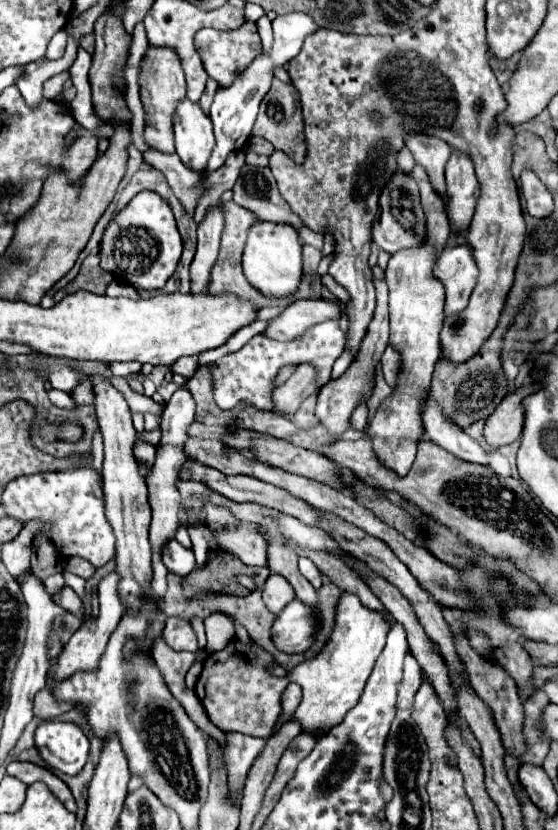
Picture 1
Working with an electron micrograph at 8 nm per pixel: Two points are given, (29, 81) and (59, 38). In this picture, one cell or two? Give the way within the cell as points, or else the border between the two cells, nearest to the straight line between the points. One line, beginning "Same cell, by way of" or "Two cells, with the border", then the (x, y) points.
Two cells, with the border (46, 56), (52, 60), (57, 60), (61, 57), (64, 57), (67, 47), (68, 36)

